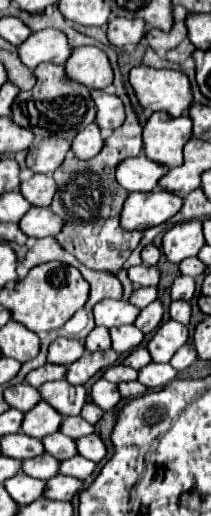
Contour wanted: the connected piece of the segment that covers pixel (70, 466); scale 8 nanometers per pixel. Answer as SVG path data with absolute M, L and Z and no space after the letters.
M76 455L72 459L66 459L60 465L60 473L62 475L70 475L70 477L76 477L76 479L82 479L82 481L88 479L94 469L96 469L96 463L84 459L82 455Z

